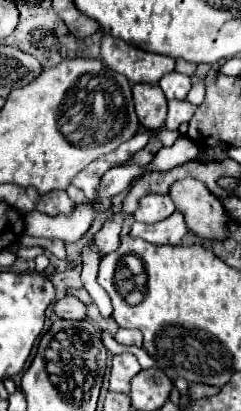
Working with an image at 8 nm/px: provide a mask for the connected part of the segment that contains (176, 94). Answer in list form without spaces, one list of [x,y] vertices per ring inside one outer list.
[[[173,71],[159,81],[159,87],[163,89],[167,99],[185,99],[191,89],[191,79],[187,75]]]

